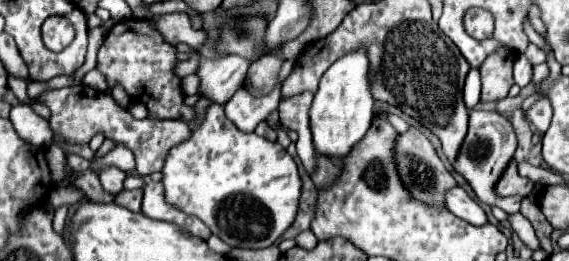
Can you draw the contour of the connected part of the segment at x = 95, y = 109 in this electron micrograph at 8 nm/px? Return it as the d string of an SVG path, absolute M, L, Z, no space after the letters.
M83 84L69 86L69 88L61 88L61 90L47 90L47 92L43 92L43 96L37 98L37 102L39 104L45 104L51 110L49 126L51 126L53 134L57 134L57 136L63 138L65 144L89 144L89 140L97 132L103 132L107 138L115 140L117 144L125 144L135 154L135 162L137 162L139 176L149 176L153 172L159 172L163 168L163 160L167 158L169 148L175 146L175 144L181 144L191 134L191 128L185 122L181 122L181 120L149 120L149 118L135 120L129 114L129 110L119 108L109 94L103 94L103 92L99 92L95 88L89 88L89 86L83 86Z

